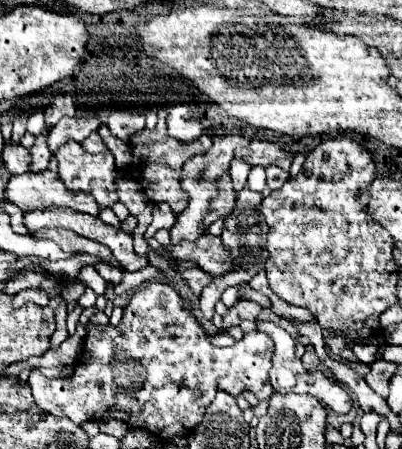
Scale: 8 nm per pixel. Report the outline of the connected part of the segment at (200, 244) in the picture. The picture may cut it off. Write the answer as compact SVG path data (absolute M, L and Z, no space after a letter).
M210 233L202 235L194 243L182 241L180 245L170 245L170 251L174 259L192 261L212 277L224 275L234 269L234 261L232 257L228 257L228 249L224 249L222 237L214 237Z

